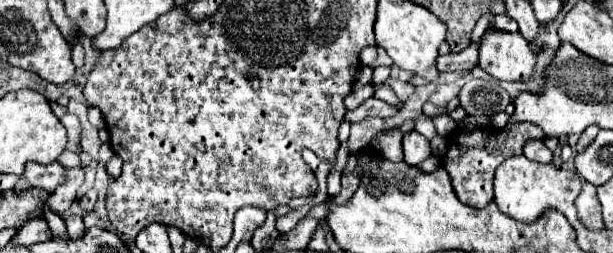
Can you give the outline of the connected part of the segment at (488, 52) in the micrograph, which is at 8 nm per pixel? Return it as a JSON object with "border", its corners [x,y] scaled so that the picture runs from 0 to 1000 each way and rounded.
{"border":[[[791,130],[781,265],[811,320],[866,320],[876,217],[850,130]]]}

